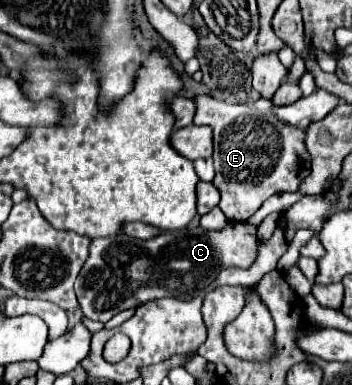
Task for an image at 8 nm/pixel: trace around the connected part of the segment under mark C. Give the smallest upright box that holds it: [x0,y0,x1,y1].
[74,223,256,323]

